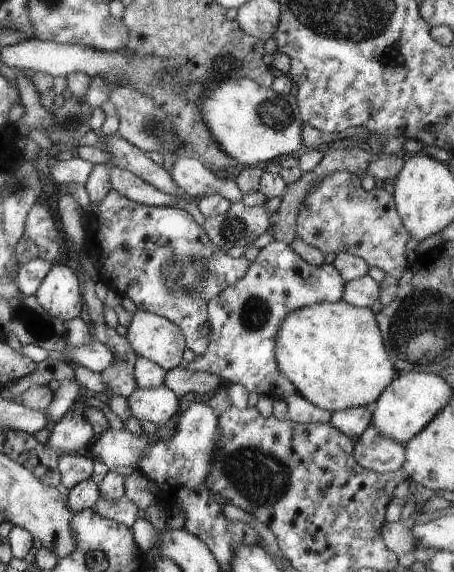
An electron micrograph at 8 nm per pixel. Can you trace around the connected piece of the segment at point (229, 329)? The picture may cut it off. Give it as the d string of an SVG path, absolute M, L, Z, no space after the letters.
M273 240L264 248L260 249L258 256L251 261L251 267L239 279L235 285L229 285L225 291L215 295L213 299L207 301L207 319L211 326L211 334L207 351L197 357L192 363L183 362L185 367L197 372L217 375L225 385L239 383L243 385L249 393L265 394L273 399L285 401L288 407L287 420L295 423L327 423L330 421L332 412L321 409L309 403L296 389L295 386L279 371L276 365L275 344L276 333L281 329L283 319L301 307L309 307L314 303L336 302L342 299L345 281L333 264L320 264L319 266L305 263L288 243Z

